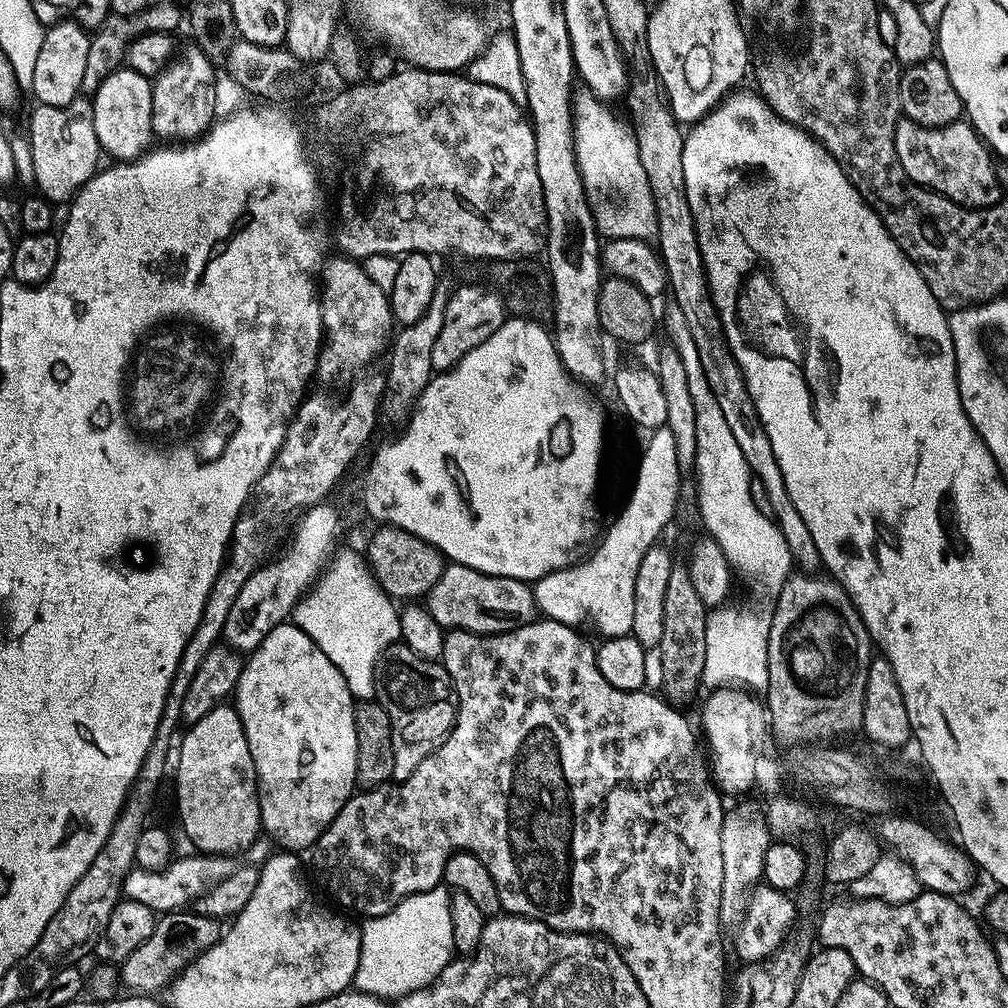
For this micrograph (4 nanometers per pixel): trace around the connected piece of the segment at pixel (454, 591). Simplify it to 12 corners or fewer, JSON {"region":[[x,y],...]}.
{"region":[[449,563],[426,594],[445,630],[511,632],[537,619],[523,580]]}

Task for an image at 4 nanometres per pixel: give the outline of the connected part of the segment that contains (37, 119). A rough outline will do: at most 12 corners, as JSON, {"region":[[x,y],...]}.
{"region":[[92,101],[36,104],[35,187],[71,201],[102,164]]}

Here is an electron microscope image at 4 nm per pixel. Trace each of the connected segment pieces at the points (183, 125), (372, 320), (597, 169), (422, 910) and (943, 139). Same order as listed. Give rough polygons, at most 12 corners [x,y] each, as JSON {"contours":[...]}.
{"contours":[[[195,46],[152,80],[152,135],[195,142],[216,116],[213,61]],[[343,254],[323,265],[319,379],[366,367],[394,332],[389,293]],[[573,91],[572,146],[597,233],[655,241],[629,121]],[[450,892],[363,923],[354,981],[395,1001],[454,959]],[[901,118],[902,170],[964,208],[992,208],[993,153],[967,119]]]}

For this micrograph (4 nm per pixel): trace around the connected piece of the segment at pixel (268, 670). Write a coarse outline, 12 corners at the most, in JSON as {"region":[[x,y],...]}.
{"region":[[295,622],[234,707],[260,826],[311,849],[357,791],[349,677]]}

